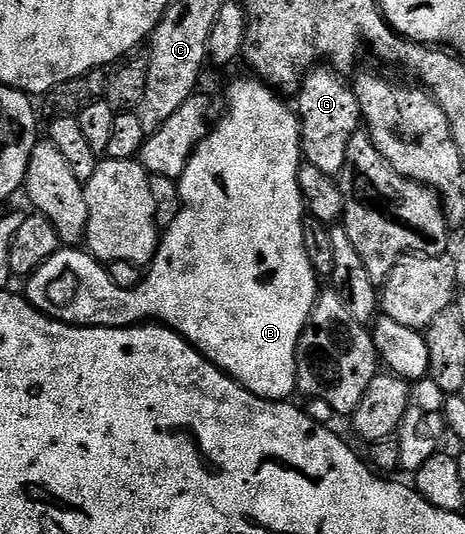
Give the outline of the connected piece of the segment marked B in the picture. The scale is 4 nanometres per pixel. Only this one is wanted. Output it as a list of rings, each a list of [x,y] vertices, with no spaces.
[[[249,79],[250,81],[234,81],[230,85],[230,90],[226,93],[226,114],[222,118],[217,118],[216,124],[207,132],[206,138],[200,142],[199,145],[194,148],[194,154],[188,159],[188,167],[184,169],[184,175],[178,178],[178,190],[182,196],[182,210],[176,215],[176,219],[168,228],[161,234],[160,244],[158,246],[158,253],[154,257],[154,260],[150,262],[148,268],[145,270],[142,281],[134,289],[121,289],[113,282],[110,277],[110,270],[103,262],[96,260],[96,258],[90,256],[89,252],[82,247],[62,247],[56,255],[52,255],[52,259],[48,259],[43,265],[33,273],[30,278],[25,282],[26,290],[24,290],[24,296],[33,309],[39,309],[41,313],[46,317],[50,317],[53,321],[63,321],[65,325],[95,325],[96,327],[104,327],[105,329],[129,329],[131,325],[141,325],[143,323],[161,323],[168,329],[173,329],[175,333],[180,334],[182,338],[187,341],[193,349],[198,350],[202,356],[213,361],[222,372],[227,373],[233,381],[237,381],[238,384],[243,385],[244,388],[252,395],[256,395],[260,399],[265,401],[286,401],[287,399],[295,396],[298,388],[298,341],[302,337],[302,333],[306,330],[306,324],[310,321],[310,316],[314,310],[314,304],[317,303],[320,296],[320,278],[315,273],[312,263],[308,263],[308,251],[304,251],[304,227],[302,226],[304,220],[304,202],[302,199],[302,192],[300,191],[300,183],[298,182],[298,172],[300,167],[304,164],[304,158],[302,155],[302,127],[298,119],[297,112],[293,108],[290,109],[281,101],[279,94],[275,90],[271,89],[269,85],[257,80]]]

